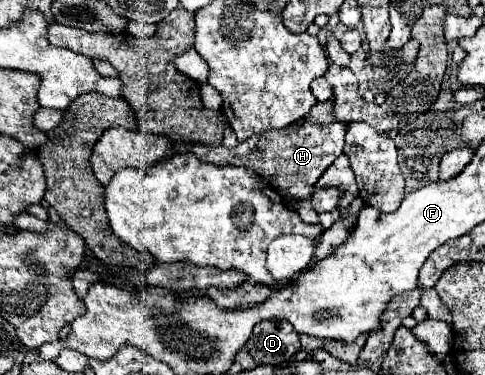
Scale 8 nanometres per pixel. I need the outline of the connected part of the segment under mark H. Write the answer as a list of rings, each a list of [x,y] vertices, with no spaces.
[[[318,102],[300,122],[294,122],[282,130],[268,130],[264,136],[254,136],[236,148],[210,148],[208,162],[216,166],[244,166],[260,174],[262,178],[274,178],[274,188],[286,189],[288,196],[310,198],[314,184],[328,170],[328,166],[342,154],[346,126],[334,116],[334,102]]]

